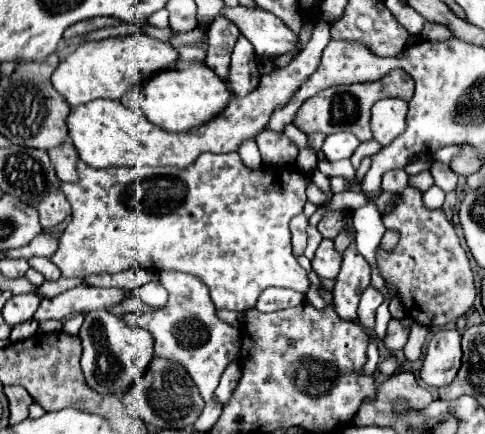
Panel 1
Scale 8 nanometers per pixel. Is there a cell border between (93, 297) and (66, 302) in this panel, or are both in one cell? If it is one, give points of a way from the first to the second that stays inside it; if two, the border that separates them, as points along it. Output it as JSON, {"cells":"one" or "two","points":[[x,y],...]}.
{"cells":"one","points":[[79,293]]}

